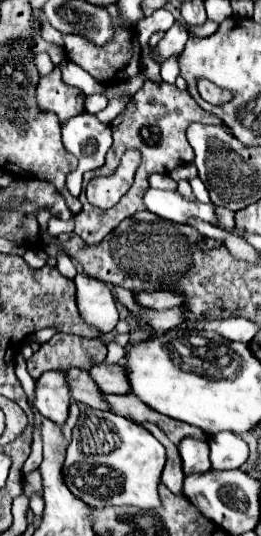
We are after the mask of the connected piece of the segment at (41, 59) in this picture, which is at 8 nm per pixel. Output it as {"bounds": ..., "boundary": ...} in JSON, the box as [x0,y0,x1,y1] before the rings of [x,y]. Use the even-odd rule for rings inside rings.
{"bounds":[35,53,53,75],"boundary":[[[39,53],[37,57],[35,57],[35,65],[37,65],[37,69],[39,69],[39,73],[41,75],[47,75],[47,73],[51,73],[53,71],[53,61],[51,61],[51,57],[49,57],[49,53]]]}

